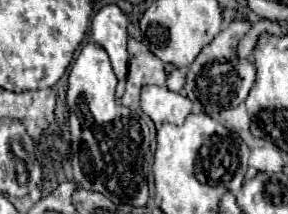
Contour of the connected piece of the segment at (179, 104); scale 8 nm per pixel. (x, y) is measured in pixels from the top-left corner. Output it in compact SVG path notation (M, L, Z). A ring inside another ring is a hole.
M146 85L142 89L140 107L156 123L156 127L162 123L182 125L186 115L190 115L192 111L192 101L188 97L182 97L180 93L168 91L166 87Z

